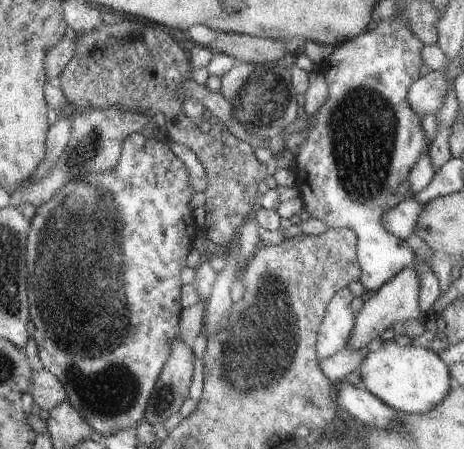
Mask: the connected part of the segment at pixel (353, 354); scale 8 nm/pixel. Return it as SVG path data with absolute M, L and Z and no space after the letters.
M377 337L370 340L366 346L358 348L358 350L352 350L352 348L344 346L338 352L334 352L332 356L317 360L318 366L320 366L320 371L329 382L340 382L347 374L359 370L360 362L364 360L364 356L368 356L368 352L378 350L382 344L384 344L384 341Z

